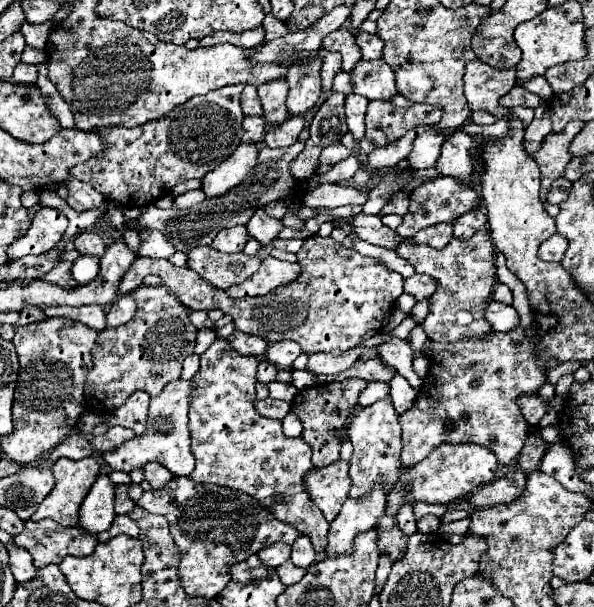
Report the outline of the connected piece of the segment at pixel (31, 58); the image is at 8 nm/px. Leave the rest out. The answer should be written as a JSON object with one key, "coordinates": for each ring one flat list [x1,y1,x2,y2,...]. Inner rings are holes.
{"coordinates":[[28,46,24,50,24,54,22,54,22,62,26,62,26,64,46,64,48,62,48,54,44,50]]}

